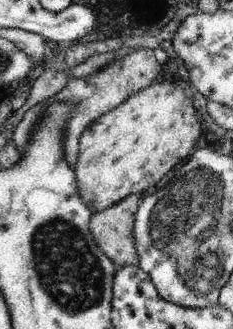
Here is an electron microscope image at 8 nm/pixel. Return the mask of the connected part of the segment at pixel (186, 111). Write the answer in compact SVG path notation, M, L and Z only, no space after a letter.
M167 80L151 84L131 94L126 102L105 114L100 121L94 121L84 132L80 138L80 153L75 164L77 191L85 204L95 204L94 212L101 212L131 194L143 194L195 150L199 136L202 136L201 124L195 116L191 100L183 94L183 89L175 88L175 84Z

